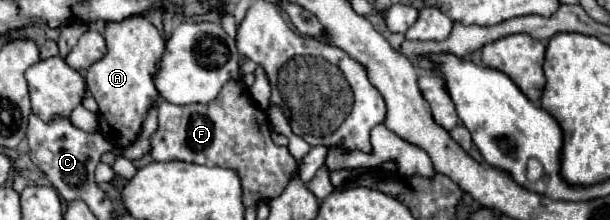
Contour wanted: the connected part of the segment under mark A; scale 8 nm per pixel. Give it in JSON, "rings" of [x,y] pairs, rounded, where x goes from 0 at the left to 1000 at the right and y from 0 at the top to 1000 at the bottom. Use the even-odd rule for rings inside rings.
{"rings":[[[213,73],[213,82],[203,82],[197,100],[174,100],[170,127],[167,127],[167,155],[174,173],[174,245],[154,282],[144,327],[141,327],[141,382],[144,382],[144,409],[151,418],[151,436],[157,445],[164,500],[161,500],[161,573],[164,573],[164,600],[187,655],[187,664],[197,664],[197,673],[207,673],[213,664],[226,609],[230,609],[230,582],[233,582],[233,555],[236,555],[236,527],[239,527],[239,500],[246,491],[246,473],[259,445],[259,418],[252,400],[252,373],[249,373],[249,336],[256,327],[256,291],[269,236],[269,173],[262,155],[262,136],[239,82],[239,73]]]}

